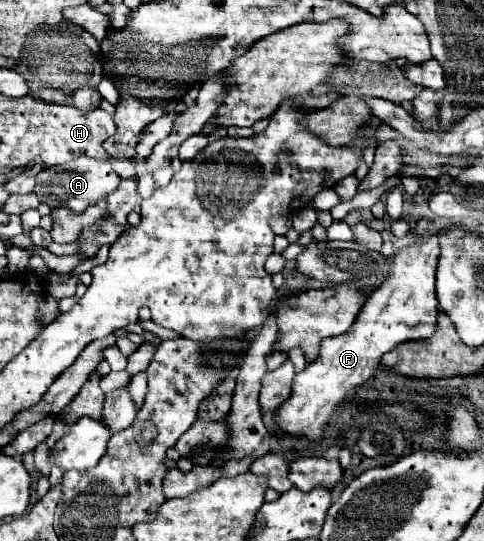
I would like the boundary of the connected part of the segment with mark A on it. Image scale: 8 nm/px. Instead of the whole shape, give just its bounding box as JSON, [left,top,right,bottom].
[36,158,122,212]

